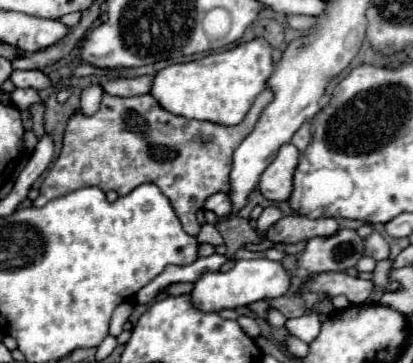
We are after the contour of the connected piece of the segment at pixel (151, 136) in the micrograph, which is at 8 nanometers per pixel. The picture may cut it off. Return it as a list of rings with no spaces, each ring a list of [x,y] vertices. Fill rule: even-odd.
[[[265,90],[253,102],[247,118],[237,126],[187,120],[163,110],[151,94],[115,98],[103,94],[101,108],[93,116],[73,114],[63,138],[59,158],[49,168],[33,206],[45,206],[49,200],[65,196],[83,186],[99,186],[103,192],[115,190],[119,196],[129,194],[139,184],[153,182],[171,200],[183,230],[199,234],[197,212],[215,192],[229,192],[229,172],[233,150],[251,134],[261,110],[273,100],[273,90]]]

